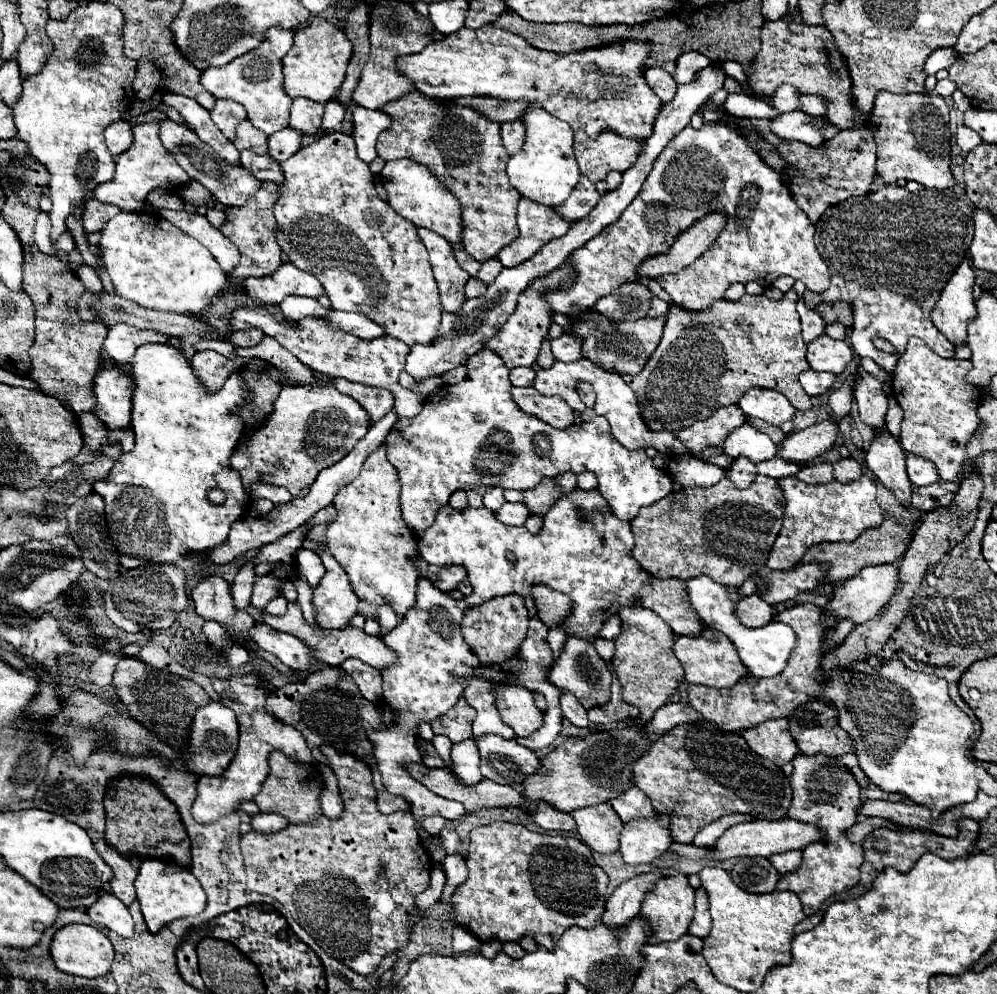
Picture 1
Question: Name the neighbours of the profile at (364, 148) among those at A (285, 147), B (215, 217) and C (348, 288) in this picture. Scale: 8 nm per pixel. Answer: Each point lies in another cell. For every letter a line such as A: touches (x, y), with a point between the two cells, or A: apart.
A: apart
B: apart
C: touches (356, 150)

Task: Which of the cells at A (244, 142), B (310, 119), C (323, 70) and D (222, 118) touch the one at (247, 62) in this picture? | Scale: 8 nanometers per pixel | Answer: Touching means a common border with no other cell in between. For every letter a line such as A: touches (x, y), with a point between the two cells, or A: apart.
A: touches (257, 127)
B: touches (289, 112)
C: touches (282, 68)
D: touches (235, 101)

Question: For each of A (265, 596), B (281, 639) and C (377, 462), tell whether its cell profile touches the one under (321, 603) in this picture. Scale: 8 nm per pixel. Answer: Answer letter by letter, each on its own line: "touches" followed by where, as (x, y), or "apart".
A: apart
B: apart
C: touches (345, 572)

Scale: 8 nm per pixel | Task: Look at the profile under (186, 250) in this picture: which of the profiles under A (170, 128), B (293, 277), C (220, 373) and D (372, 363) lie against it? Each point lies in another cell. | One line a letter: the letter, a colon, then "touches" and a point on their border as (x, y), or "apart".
A: apart
B: touches (259, 300)
C: apart
D: touches (268, 312)

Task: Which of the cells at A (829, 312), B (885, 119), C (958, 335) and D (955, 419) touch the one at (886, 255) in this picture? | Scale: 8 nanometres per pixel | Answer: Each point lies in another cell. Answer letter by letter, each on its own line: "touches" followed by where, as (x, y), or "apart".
A: touches (839, 302)
B: touches (938, 189)
C: touches (935, 304)
D: touches (926, 344)

